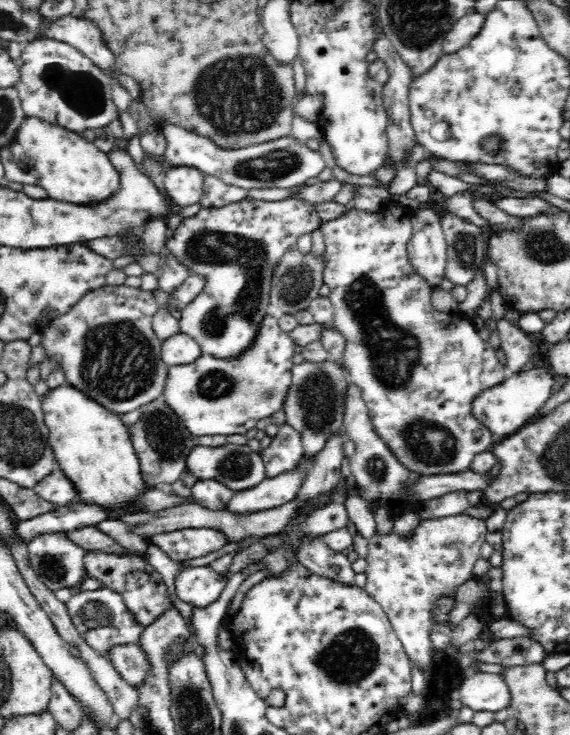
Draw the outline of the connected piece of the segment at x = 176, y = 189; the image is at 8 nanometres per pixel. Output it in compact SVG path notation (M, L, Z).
M172 166L163 178L164 194L180 206L196 204L204 192L204 175L205 173L194 167Z

